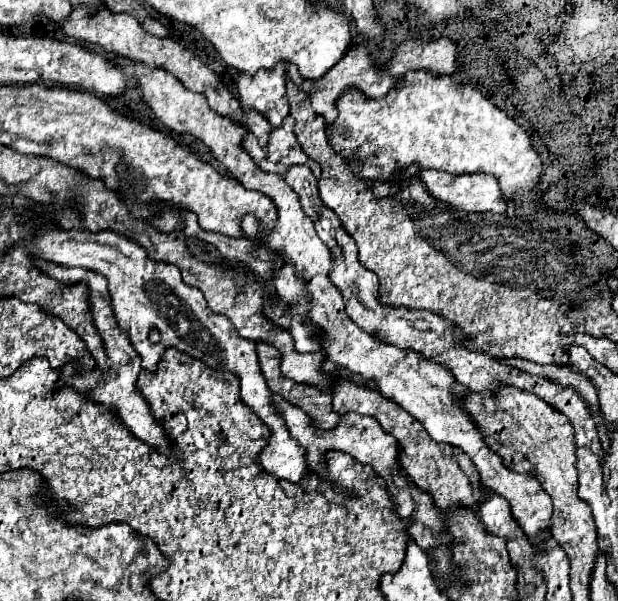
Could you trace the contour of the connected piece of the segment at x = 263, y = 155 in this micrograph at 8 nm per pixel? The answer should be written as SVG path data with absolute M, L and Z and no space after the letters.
M292 115L286 117L284 125L274 129L270 133L270 143L266 149L262 149L252 133L246 135L244 139L246 151L254 157L258 167L266 173L282 173L290 165L307 165L314 171L316 177L320 177L320 165L302 151L296 135L294 135L294 119Z

